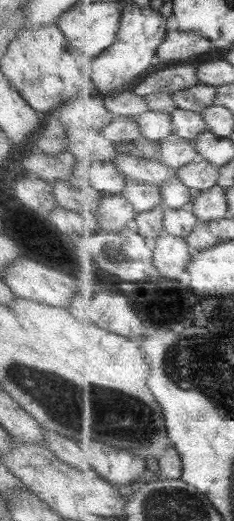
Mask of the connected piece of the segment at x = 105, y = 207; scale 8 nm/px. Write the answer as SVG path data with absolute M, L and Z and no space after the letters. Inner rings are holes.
M105 195L96 214L105 231L120 233L129 225L135 226L140 213L123 195Z

